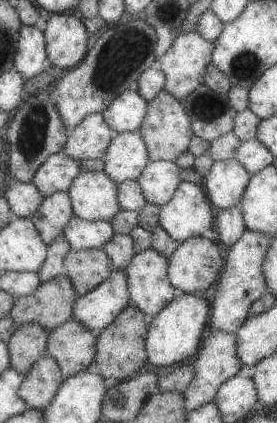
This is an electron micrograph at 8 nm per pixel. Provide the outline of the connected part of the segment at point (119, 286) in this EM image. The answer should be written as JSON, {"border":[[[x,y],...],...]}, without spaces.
{"border":[[[113,270],[100,285],[77,296],[72,303],[72,317],[84,329],[98,335],[114,317],[128,307],[128,289],[123,271]]]}

